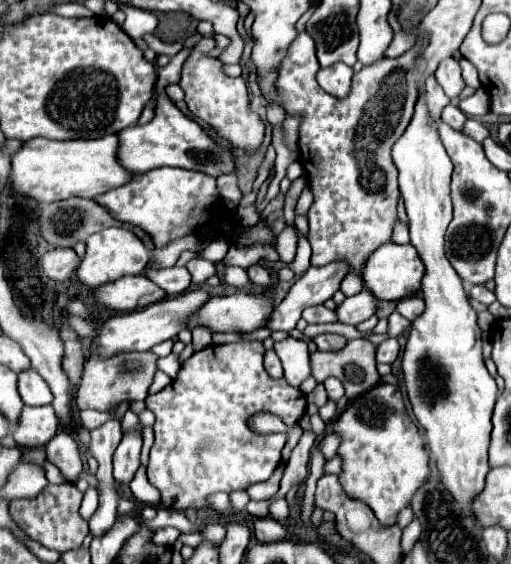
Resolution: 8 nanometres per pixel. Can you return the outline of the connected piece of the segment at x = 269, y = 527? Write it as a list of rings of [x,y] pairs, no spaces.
[[[271,516],[269,518],[256,518],[254,521],[254,535],[261,543],[277,542],[287,536],[285,528],[275,522]]]

